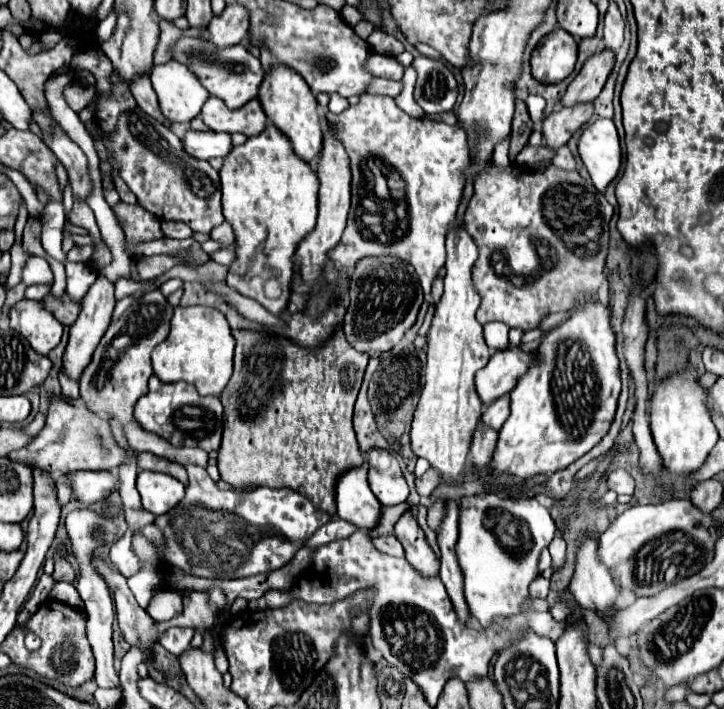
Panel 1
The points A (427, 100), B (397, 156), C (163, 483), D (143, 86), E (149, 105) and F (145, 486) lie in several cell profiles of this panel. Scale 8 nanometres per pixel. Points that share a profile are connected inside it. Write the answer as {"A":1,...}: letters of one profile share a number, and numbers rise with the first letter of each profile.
{"A":1,"B":2,"C":3,"D":4,"E":4,"F":3}

